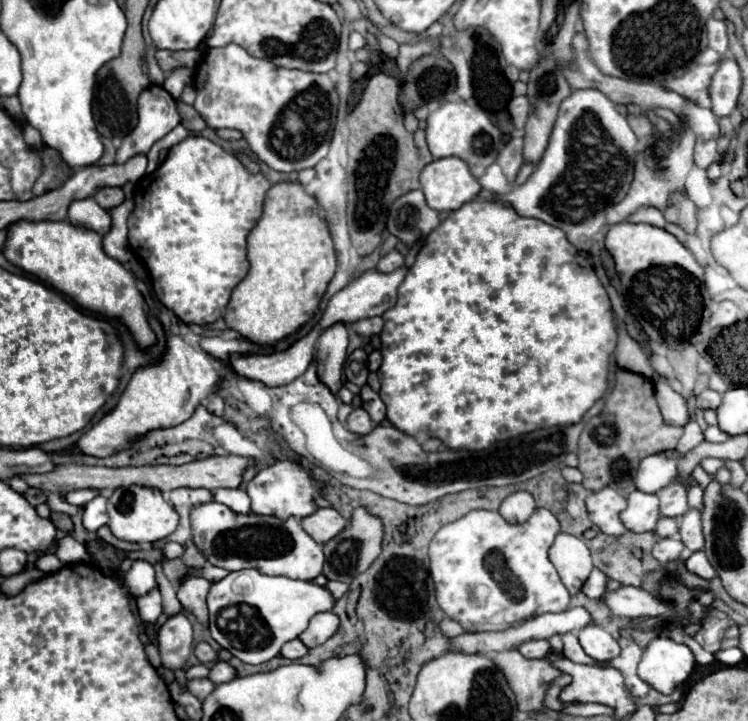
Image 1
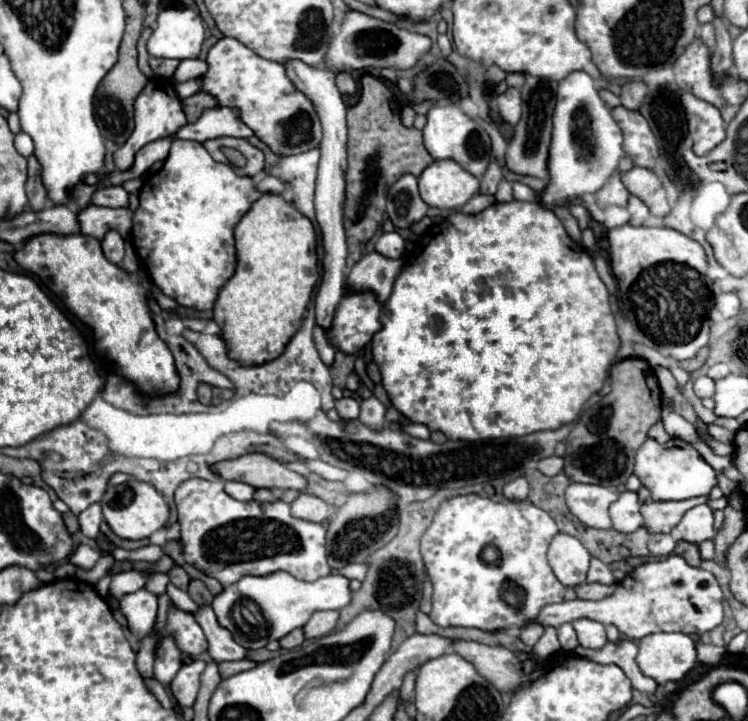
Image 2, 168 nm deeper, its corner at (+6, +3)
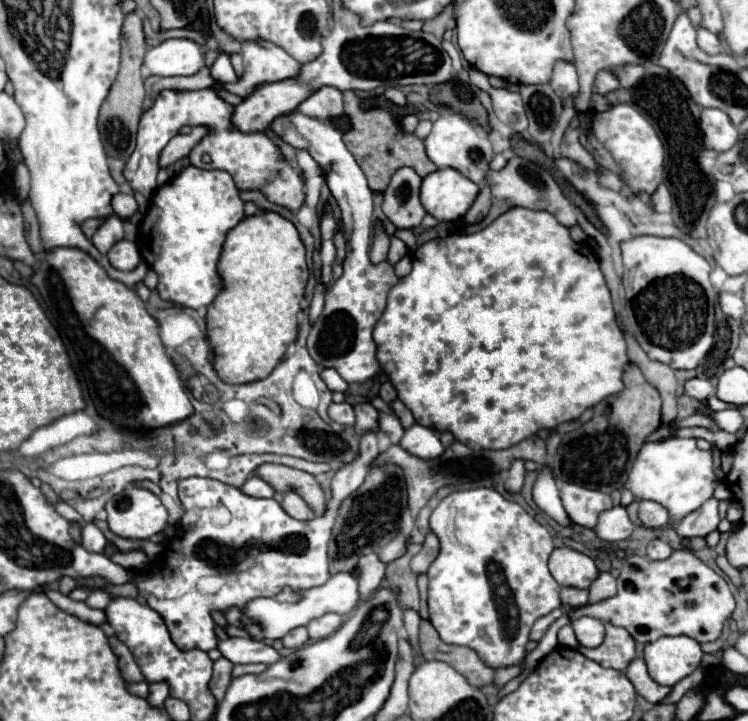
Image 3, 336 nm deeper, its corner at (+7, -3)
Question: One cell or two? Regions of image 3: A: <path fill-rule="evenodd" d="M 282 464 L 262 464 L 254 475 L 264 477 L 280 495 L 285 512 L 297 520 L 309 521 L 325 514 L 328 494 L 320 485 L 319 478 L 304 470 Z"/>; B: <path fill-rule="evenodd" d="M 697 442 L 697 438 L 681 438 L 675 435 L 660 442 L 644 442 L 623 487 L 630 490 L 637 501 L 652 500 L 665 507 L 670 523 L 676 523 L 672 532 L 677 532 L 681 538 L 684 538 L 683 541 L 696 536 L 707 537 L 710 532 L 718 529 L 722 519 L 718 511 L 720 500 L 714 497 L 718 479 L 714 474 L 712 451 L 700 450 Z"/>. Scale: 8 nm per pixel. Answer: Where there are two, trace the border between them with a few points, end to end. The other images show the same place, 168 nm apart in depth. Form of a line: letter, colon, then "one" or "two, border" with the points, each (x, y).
A: two, border (280, 495), (284, 491), (294, 491), (316, 516)
B: two, border (713, 497), (709, 497), (676, 523)

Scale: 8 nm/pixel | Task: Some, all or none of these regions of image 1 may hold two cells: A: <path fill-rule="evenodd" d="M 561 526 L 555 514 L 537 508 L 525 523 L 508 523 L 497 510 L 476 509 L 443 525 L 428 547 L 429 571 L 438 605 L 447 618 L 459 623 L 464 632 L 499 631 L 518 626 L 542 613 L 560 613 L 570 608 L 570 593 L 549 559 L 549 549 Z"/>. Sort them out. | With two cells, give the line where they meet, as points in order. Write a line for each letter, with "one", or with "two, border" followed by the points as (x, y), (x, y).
A: one

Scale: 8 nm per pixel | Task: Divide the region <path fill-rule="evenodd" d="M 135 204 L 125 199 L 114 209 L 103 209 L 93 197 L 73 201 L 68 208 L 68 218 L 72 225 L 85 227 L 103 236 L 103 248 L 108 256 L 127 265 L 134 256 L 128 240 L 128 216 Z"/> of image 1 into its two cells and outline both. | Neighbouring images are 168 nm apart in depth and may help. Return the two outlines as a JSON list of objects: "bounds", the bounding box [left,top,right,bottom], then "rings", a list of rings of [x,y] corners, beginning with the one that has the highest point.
[{"bounds":[68,197,112,235],"rings":[[[93,197],[73,201],[68,208],[68,218],[72,225],[107,235],[112,225],[112,217],[107,209],[100,207]]]},{"bounds":[103,199,134,265],"rings":[[[125,199],[121,205],[110,209],[110,216],[112,217],[111,229],[109,229],[107,235],[103,235],[105,253],[125,265],[134,256],[128,240],[128,216],[132,214],[134,207],[133,200]]]}]

